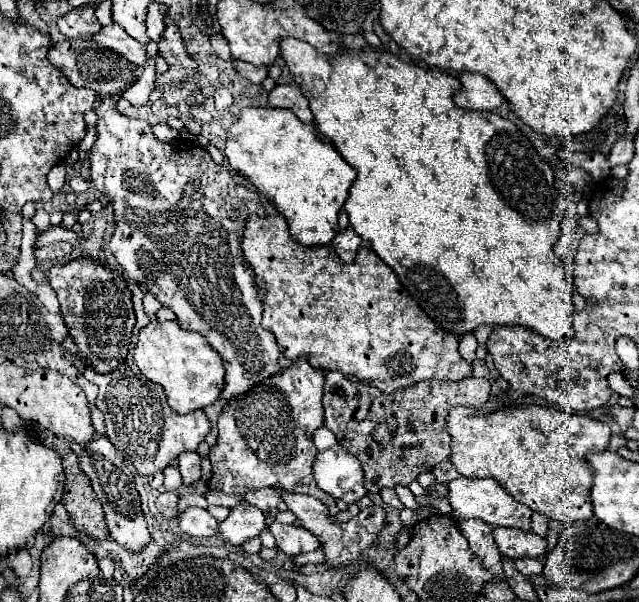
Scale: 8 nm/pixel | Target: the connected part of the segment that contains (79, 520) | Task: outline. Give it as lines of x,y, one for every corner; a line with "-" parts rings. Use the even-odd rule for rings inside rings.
64,462
66,472
66,494
62,494
62,504
68,510
76,530
94,536
96,540
108,538
108,528
104,522
104,510
94,494
88,476
80,470
78,462

